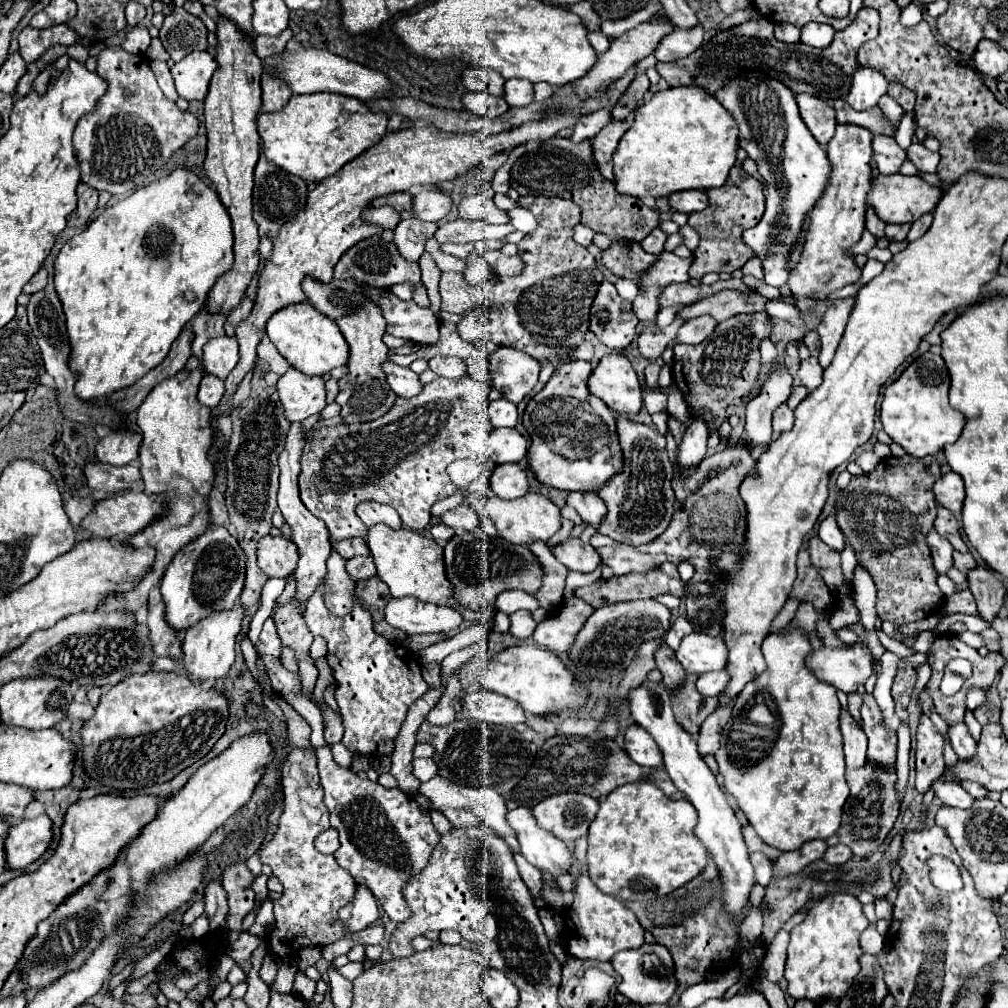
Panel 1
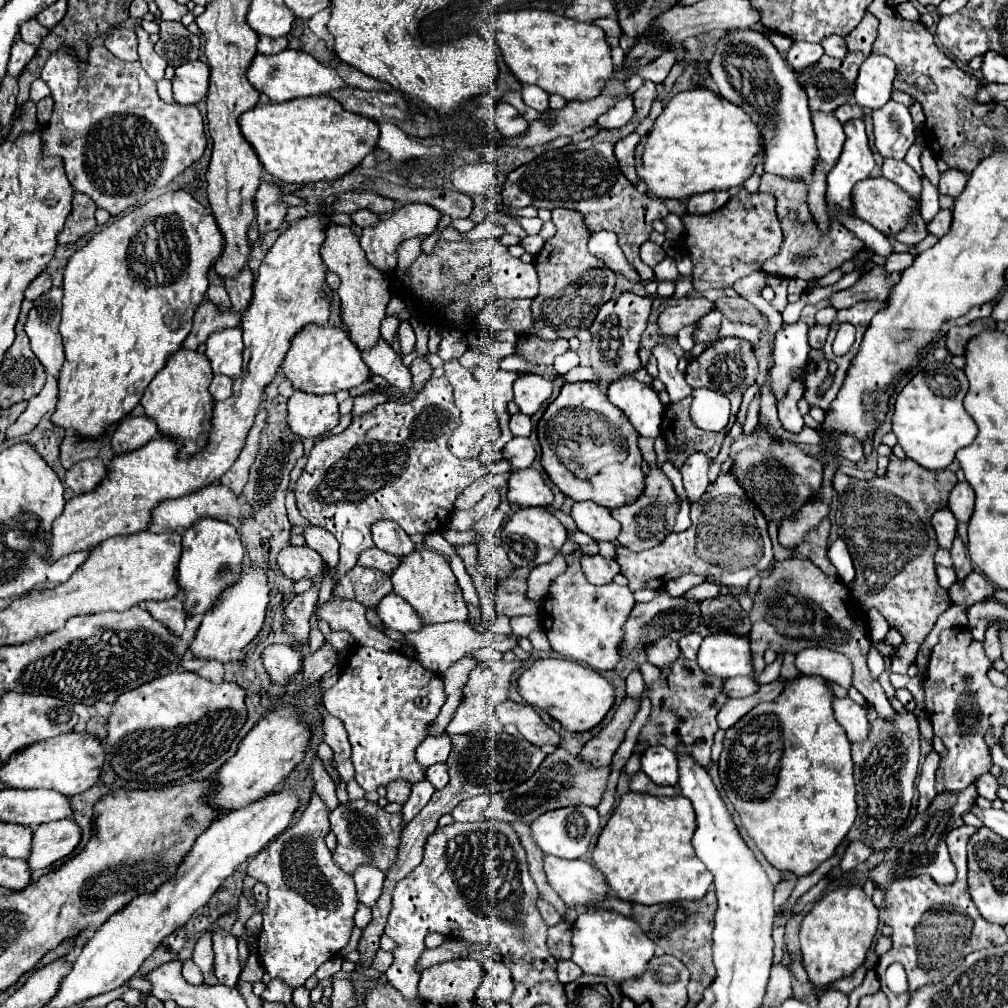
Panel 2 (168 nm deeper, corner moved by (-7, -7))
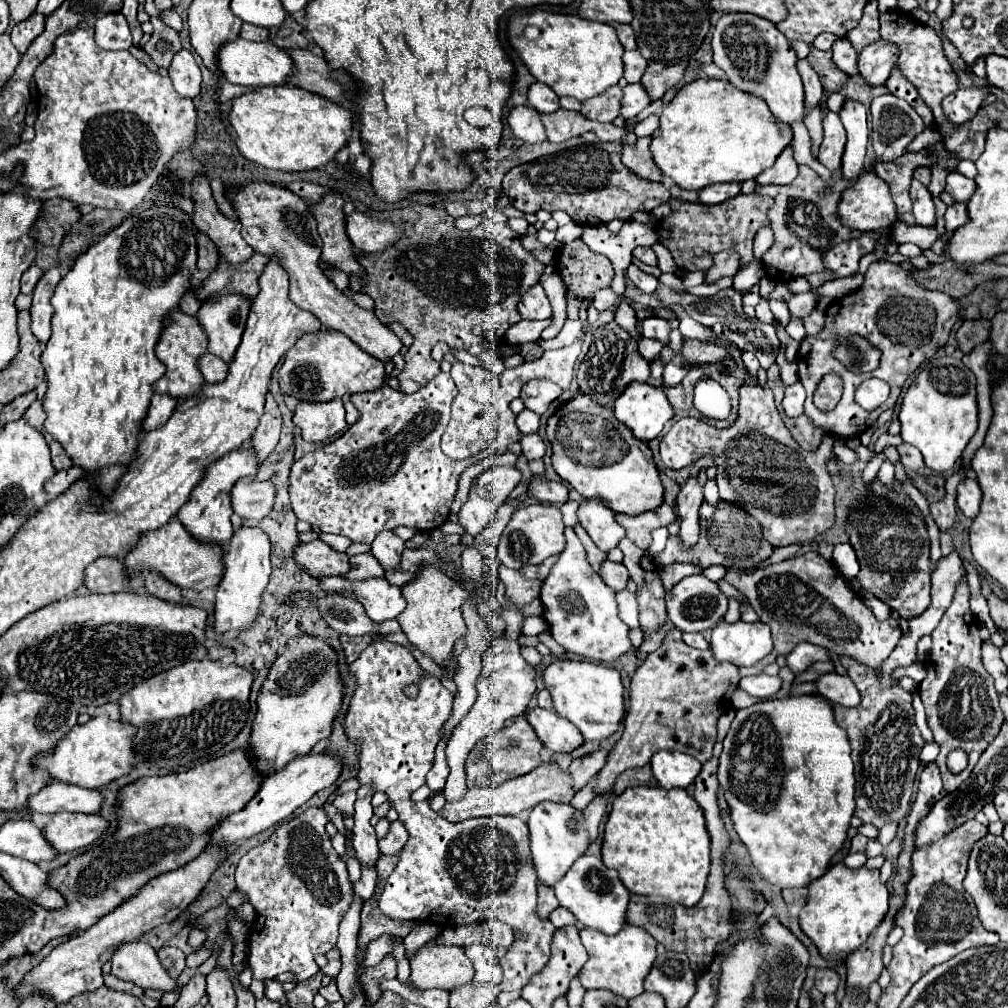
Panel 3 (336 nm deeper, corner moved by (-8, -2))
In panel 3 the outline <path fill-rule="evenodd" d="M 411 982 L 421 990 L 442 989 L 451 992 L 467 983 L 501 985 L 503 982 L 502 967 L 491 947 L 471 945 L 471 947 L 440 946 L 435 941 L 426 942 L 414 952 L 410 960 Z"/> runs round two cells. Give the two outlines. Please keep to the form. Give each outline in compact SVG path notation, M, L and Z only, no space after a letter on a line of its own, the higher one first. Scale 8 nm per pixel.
M435 941L426 942L418 948L410 964L410 980L421 990L451 992L471 983L475 973L475 966L465 953L465 948L440 946Z
M480 944L471 945L465 948L465 953L475 966L472 983L501 985L503 982L502 967L491 947Z

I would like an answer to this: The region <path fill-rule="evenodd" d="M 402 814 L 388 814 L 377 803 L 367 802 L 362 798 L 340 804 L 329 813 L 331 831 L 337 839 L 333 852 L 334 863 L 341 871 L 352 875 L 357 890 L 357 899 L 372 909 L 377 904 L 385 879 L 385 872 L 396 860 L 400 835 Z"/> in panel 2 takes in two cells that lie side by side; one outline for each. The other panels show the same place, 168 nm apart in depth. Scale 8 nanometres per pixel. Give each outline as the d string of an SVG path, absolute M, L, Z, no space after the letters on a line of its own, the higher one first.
M362 798L351 800L347 804L340 804L329 813L331 831L337 839L336 849L333 852L334 863L341 871L352 875L359 864L375 864L383 872L393 866L396 860L400 835L402 814L388 814L377 803L367 802Z
M359 864L352 874L357 890L357 899L372 909L377 904L385 879L385 872L375 864Z

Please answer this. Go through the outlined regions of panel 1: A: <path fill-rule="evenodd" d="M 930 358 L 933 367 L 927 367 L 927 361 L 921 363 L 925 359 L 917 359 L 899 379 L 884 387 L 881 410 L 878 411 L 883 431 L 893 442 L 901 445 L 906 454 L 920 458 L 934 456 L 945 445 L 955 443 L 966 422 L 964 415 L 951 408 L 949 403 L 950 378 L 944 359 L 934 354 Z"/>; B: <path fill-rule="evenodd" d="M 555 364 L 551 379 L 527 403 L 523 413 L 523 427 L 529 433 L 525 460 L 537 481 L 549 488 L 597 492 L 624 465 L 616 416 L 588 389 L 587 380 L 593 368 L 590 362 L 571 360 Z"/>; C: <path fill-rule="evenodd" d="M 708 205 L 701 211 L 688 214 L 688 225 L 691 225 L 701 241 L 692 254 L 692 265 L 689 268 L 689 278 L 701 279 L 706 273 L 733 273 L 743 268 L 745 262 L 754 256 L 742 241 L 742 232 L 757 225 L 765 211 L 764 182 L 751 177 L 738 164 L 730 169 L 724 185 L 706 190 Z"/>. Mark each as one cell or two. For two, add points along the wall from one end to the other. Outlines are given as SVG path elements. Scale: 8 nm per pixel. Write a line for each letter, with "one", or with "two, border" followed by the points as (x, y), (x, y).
A: one
B: one
C: one

